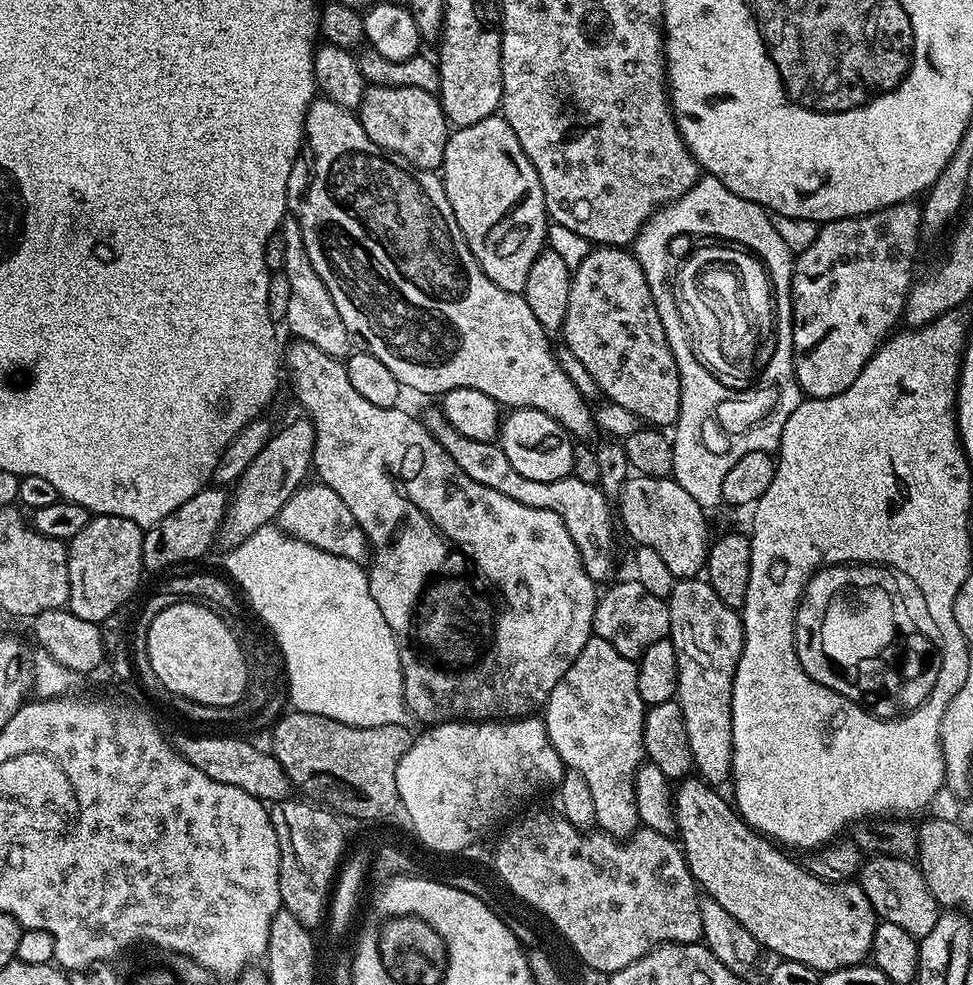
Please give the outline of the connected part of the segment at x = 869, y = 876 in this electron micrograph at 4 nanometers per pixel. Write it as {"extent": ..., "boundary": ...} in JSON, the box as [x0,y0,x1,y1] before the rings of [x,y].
{"extent":[858,856,942,938],"boundary":[[[872,856],[860,865],[858,883],[866,898],[870,898],[877,917],[886,922],[894,922],[894,926],[902,926],[906,934],[917,938],[925,936],[930,934],[934,922],[938,922],[942,909],[936,903],[934,894],[930,894],[930,886],[926,886],[919,867],[913,861]]]}

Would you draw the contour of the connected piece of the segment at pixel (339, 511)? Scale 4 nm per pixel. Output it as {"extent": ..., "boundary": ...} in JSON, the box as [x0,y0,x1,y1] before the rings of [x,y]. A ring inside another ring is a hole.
{"extent":[278,482,369,565],"boundary":[[[308,482],[299,488],[286,502],[286,506],[282,506],[278,527],[286,536],[313,544],[318,550],[326,550],[355,564],[363,565],[369,559],[368,539],[362,526],[354,514],[350,514],[346,502],[342,502],[342,498],[338,498],[338,494],[334,494],[334,490],[325,484]]]}

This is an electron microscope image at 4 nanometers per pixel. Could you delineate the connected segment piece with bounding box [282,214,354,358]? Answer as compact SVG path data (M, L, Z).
M292 214L285 216L282 231L286 238L284 273L289 278L291 287L289 305L283 323L293 332L291 335L295 339L311 342L325 354L337 358L347 357L354 348L352 335L348 333L342 317L338 314L338 306L334 306L334 298L330 298L330 290L326 290L322 278L318 278L318 270L314 270L314 262L310 262L310 254L306 254L299 219Z

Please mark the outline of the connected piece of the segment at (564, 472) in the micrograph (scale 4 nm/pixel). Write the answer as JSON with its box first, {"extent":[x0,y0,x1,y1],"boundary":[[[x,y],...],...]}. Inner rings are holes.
{"extent":[498,408,576,482],"boundary":[[[513,408],[503,417],[498,437],[500,449],[510,458],[510,466],[522,474],[522,478],[534,478],[534,482],[558,482],[572,475],[576,444],[573,437],[550,414],[533,408]]]}

